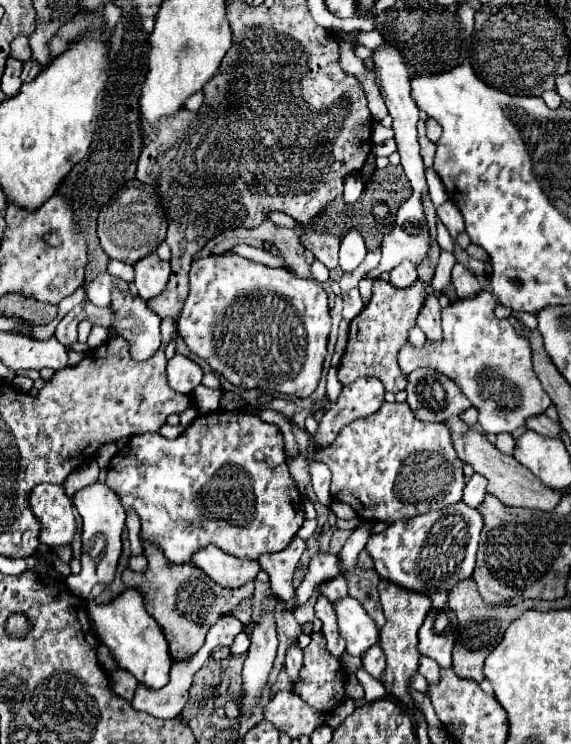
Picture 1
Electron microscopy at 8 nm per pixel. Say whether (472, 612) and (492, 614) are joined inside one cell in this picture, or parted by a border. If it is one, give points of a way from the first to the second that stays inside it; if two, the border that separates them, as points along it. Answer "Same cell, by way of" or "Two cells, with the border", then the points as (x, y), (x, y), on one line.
Same cell, by way of (482, 614)

